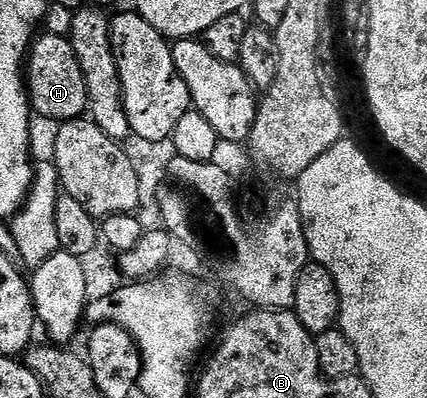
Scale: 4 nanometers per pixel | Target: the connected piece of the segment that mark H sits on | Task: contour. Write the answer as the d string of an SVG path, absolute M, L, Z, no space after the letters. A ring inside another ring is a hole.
M67 34L43 35L33 42L26 60L26 86L32 110L39 118L41 115L44 119L56 119L57 124L69 123L88 111L86 77Z

